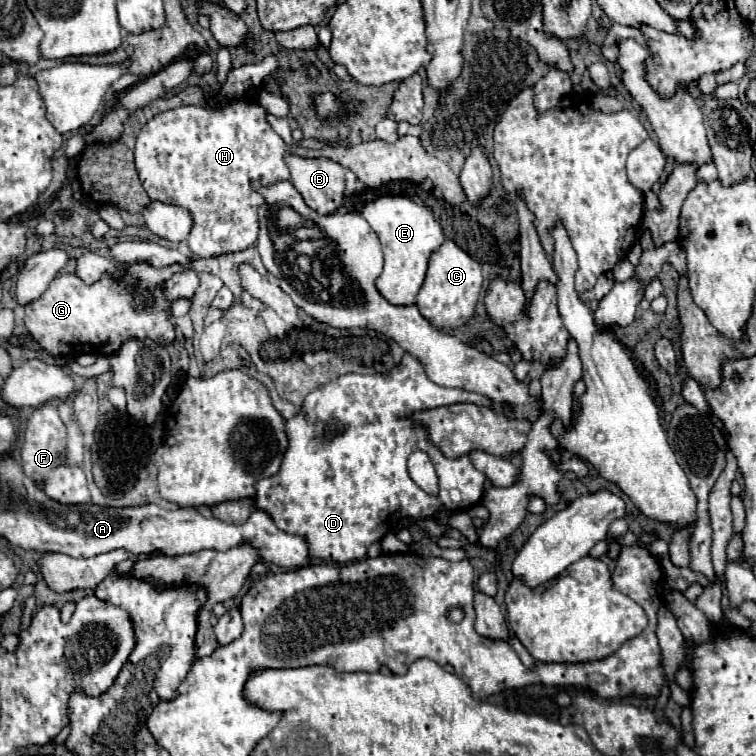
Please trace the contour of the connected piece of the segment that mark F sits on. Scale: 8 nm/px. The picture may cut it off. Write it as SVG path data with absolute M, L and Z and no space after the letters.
M43 405L33 411L27 423L27 433L25 433L25 443L21 447L21 457L23 457L23 471L39 481L43 479L43 491L49 499L55 499L63 505L81 505L89 501L89 491L87 491L87 479L83 473L83 467L67 467L65 457L67 457L67 431L65 425L59 417L59 411L55 405Z

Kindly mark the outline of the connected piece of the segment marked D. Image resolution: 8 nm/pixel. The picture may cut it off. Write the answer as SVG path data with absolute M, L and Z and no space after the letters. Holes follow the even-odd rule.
M405 353L401 363L385 375L349 373L327 385L317 387L305 397L301 411L291 421L287 421L289 447L283 457L281 473L257 481L257 507L267 511L279 529L307 537L311 559L325 559L335 563L363 559L367 555L369 545L373 541L379 541L387 533L389 519L395 521L407 515L431 517L439 509L439 505L445 505L447 509L469 509L471 505L479 503L483 495L485 475L473 467L467 455L459 459L447 459L427 439L425 429L417 421L407 419L411 413L419 409L433 409L451 403L475 403L491 407L491 403L483 403L483 395L479 393L447 389L433 383L425 375L425 367L409 353ZM413 449L425 451L431 463L435 465L439 477L437 497L421 491L421 487L409 477L405 465Z

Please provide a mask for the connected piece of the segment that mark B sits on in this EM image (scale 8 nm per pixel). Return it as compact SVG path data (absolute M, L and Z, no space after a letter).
M293 153L285 155L285 163L291 171L291 183L311 209L327 215L341 207L345 195L345 171L339 163L325 157L305 159Z

